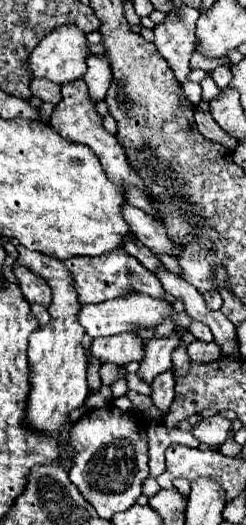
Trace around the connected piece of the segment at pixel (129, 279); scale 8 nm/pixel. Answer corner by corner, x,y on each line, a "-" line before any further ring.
121,247
113,249
111,253
103,253
103,257
71,257
63,261
65,267
73,275
73,285
77,291
77,299
81,305
85,303
101,303
115,297
127,297
127,289
131,289
129,295
149,295
155,299
165,299
165,289
159,285
159,279
149,273
149,269
143,269
135,257
127,255

